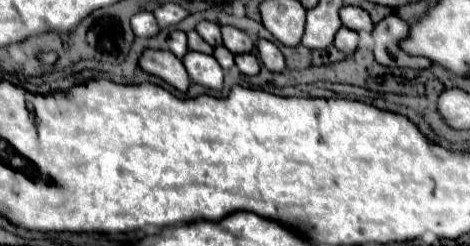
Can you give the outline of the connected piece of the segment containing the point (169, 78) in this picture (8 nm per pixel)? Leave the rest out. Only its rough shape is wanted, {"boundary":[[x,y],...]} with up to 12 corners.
{"boundary":[[147,49],[139,59],[145,73],[185,93],[191,85],[181,59],[171,51]]}

